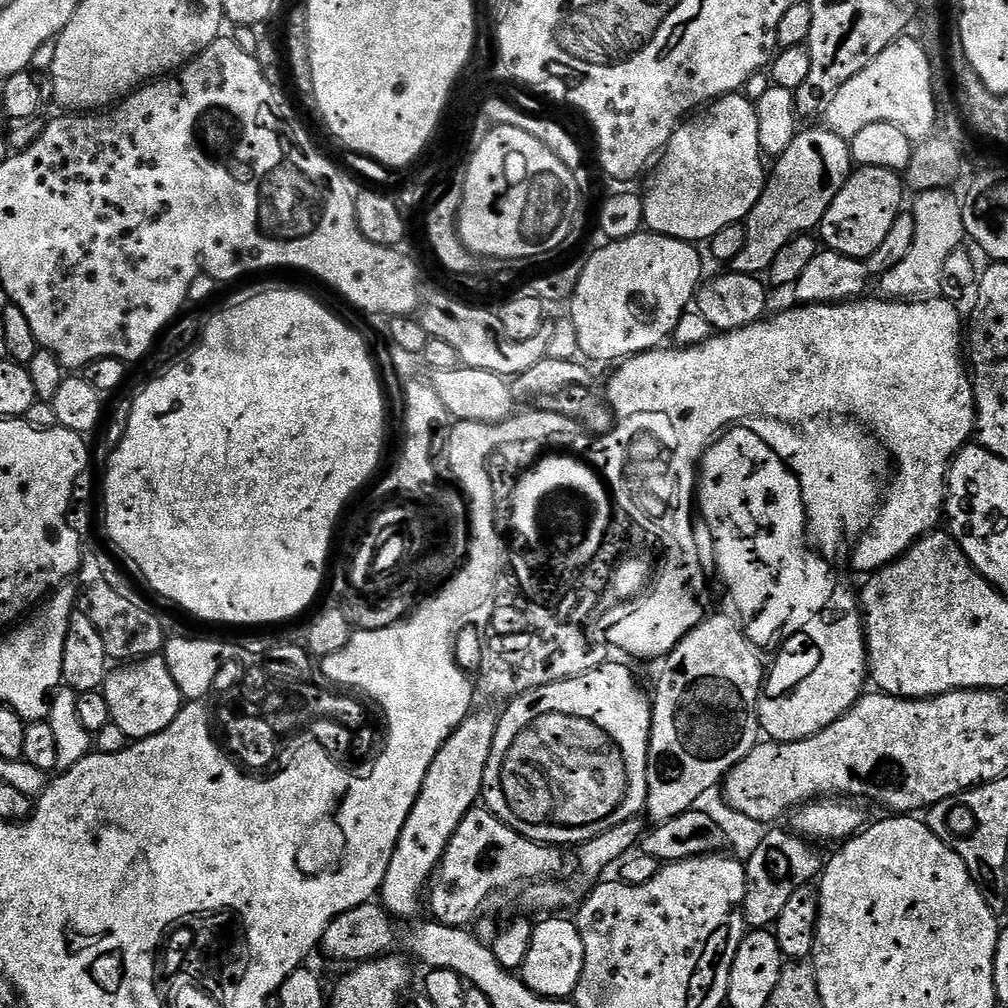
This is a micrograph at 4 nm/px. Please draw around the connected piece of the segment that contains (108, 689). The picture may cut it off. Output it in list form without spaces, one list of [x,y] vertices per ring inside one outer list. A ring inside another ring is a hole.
[[[160,654],[113,667],[104,679],[102,691],[110,706],[112,723],[119,726],[132,742],[145,740],[166,730],[182,707],[178,682],[172,677]]]

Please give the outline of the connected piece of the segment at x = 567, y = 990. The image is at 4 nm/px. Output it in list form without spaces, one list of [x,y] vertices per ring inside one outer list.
[[[571,919],[544,920],[534,927],[530,948],[524,964],[518,969],[518,975],[527,988],[534,990],[539,996],[562,1000],[575,993],[578,978],[582,978],[583,965],[582,934],[576,929],[575,923]]]

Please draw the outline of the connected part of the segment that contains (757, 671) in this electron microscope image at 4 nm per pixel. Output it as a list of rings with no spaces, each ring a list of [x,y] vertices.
[[[709,615],[701,624],[694,626],[694,630],[690,630],[690,634],[686,634],[686,638],[682,638],[682,642],[678,642],[678,646],[674,646],[672,653],[663,661],[664,669],[660,672],[660,681],[656,684],[656,696],[652,700],[652,733],[648,739],[648,802],[646,805],[646,816],[653,825],[665,824],[670,822],[670,818],[678,818],[683,812],[693,811],[697,807],[696,804],[712,787],[719,785],[724,777],[728,775],[738,762],[742,762],[742,758],[746,758],[746,754],[750,754],[750,750],[756,747],[762,736],[760,726],[759,707],[761,701],[761,691],[765,684],[766,677],[766,660],[759,656],[757,646],[749,640],[744,631],[741,621],[728,616],[712,616]]]

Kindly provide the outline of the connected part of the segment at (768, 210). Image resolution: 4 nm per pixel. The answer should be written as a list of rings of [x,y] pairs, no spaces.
[[[826,126],[808,128],[805,132],[804,129],[797,131],[790,146],[775,161],[775,164],[776,173],[773,176],[771,173],[767,177],[764,192],[758,198],[754,210],[746,221],[746,246],[742,254],[738,254],[738,258],[730,262],[733,272],[745,272],[751,276],[767,273],[774,258],[787,243],[796,236],[803,236],[819,229],[830,202],[834,202],[838,190],[842,190],[842,186],[854,171],[849,141],[845,137],[834,134]]]

